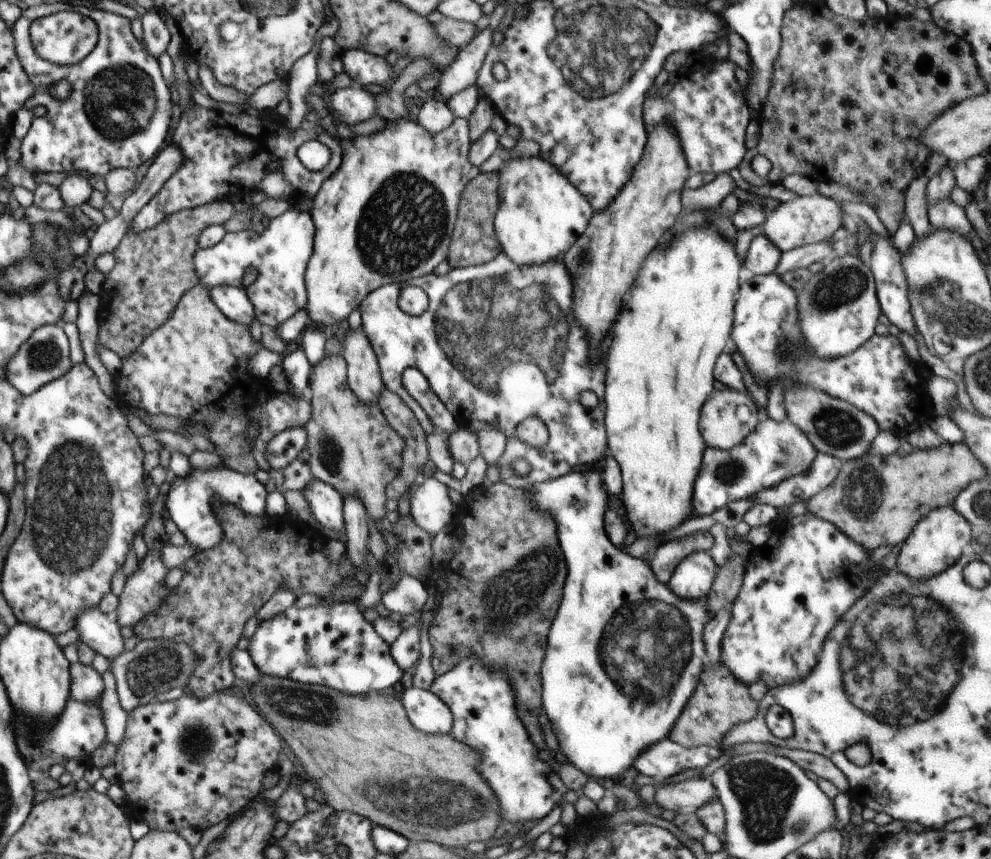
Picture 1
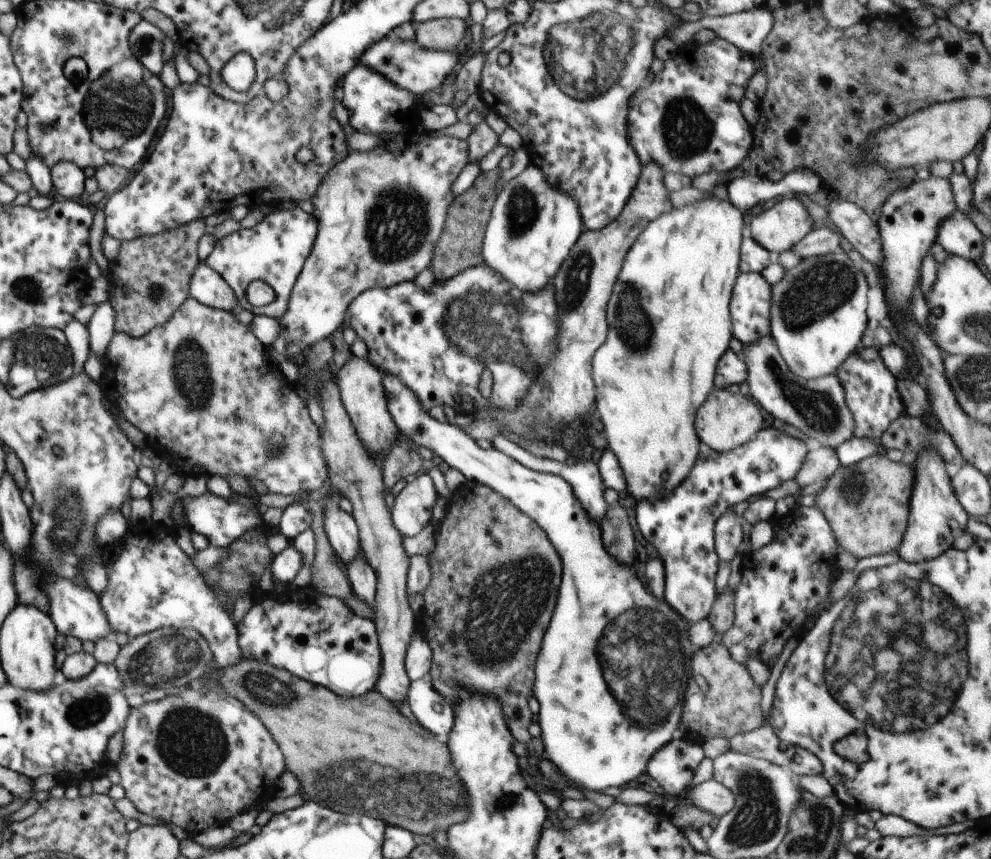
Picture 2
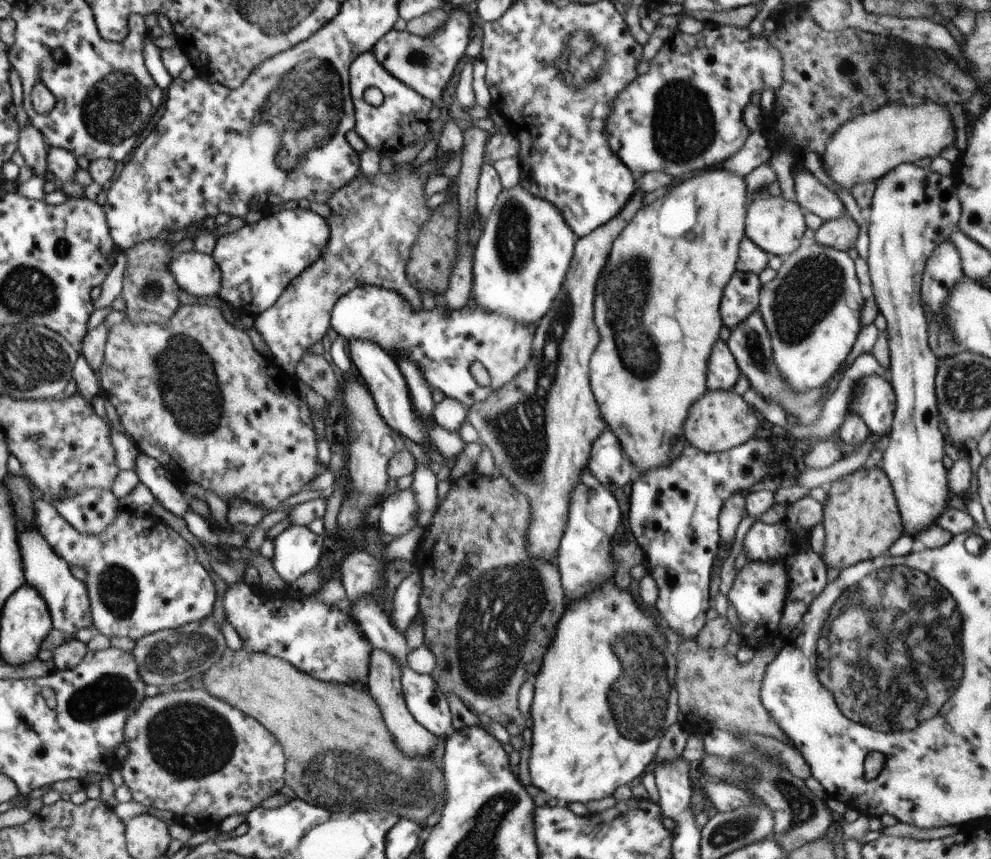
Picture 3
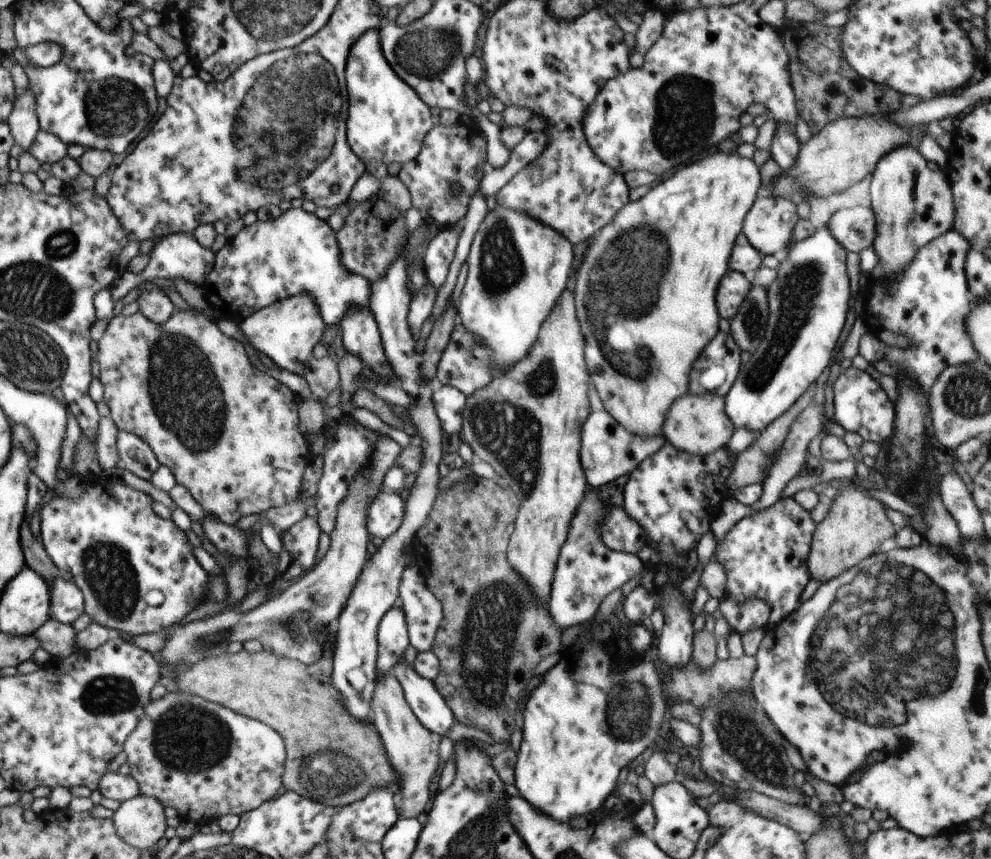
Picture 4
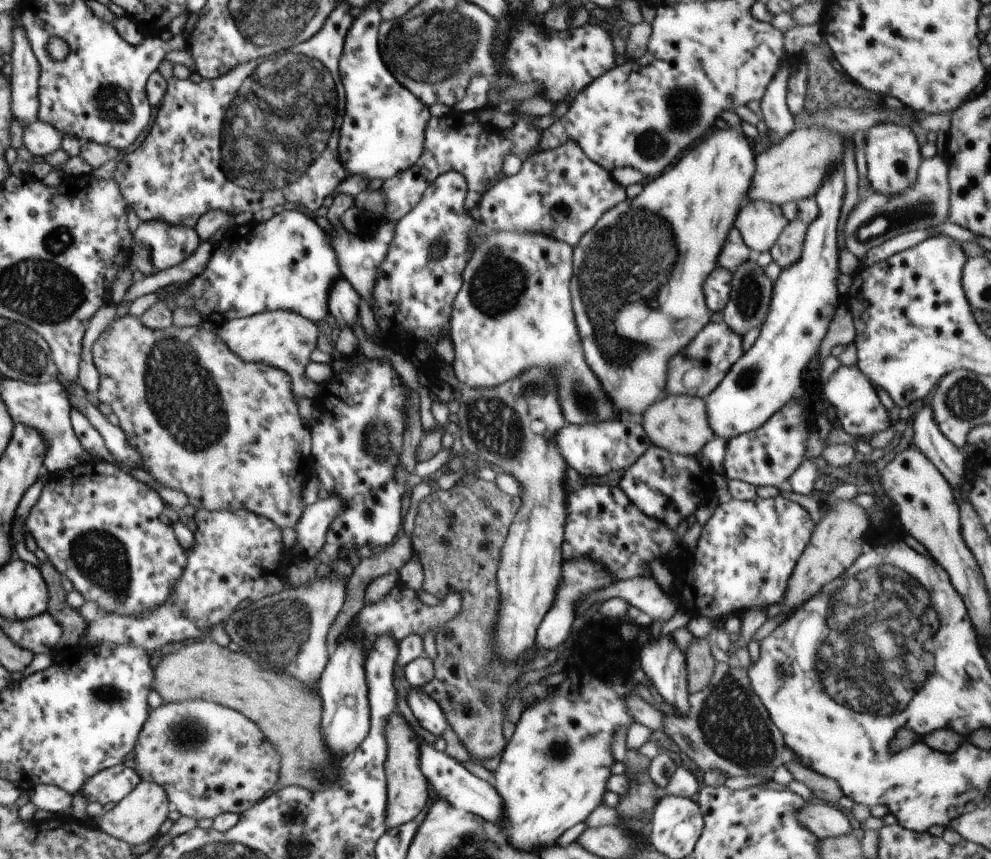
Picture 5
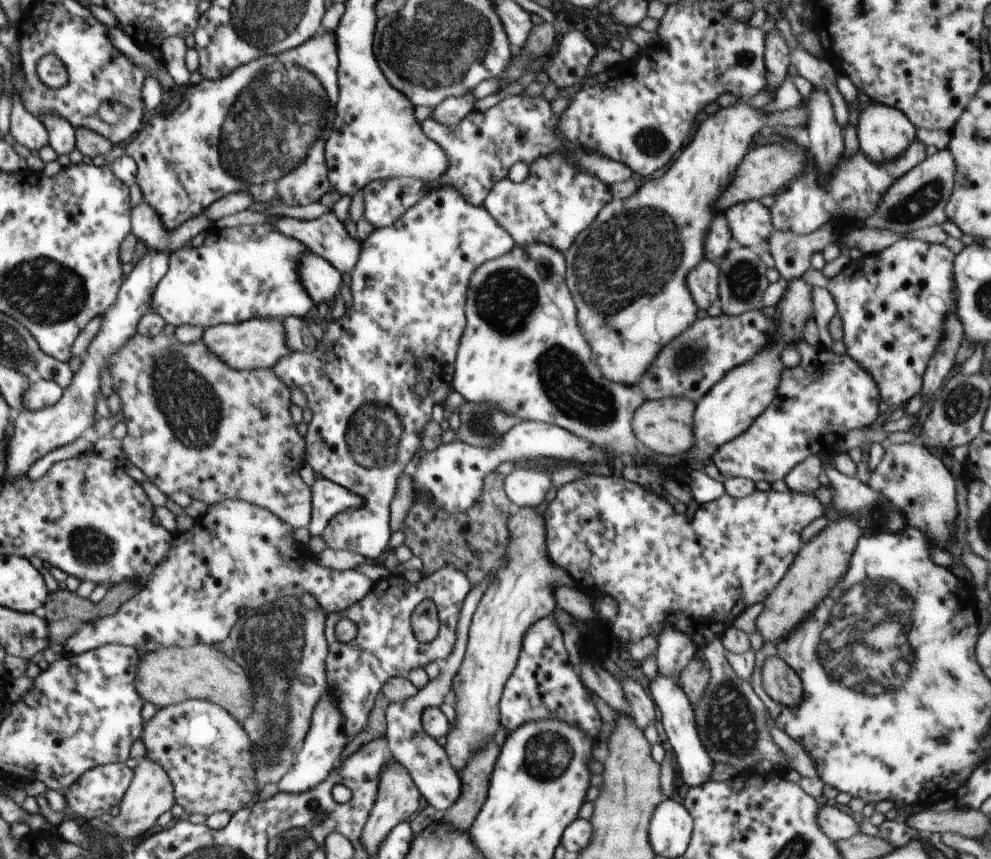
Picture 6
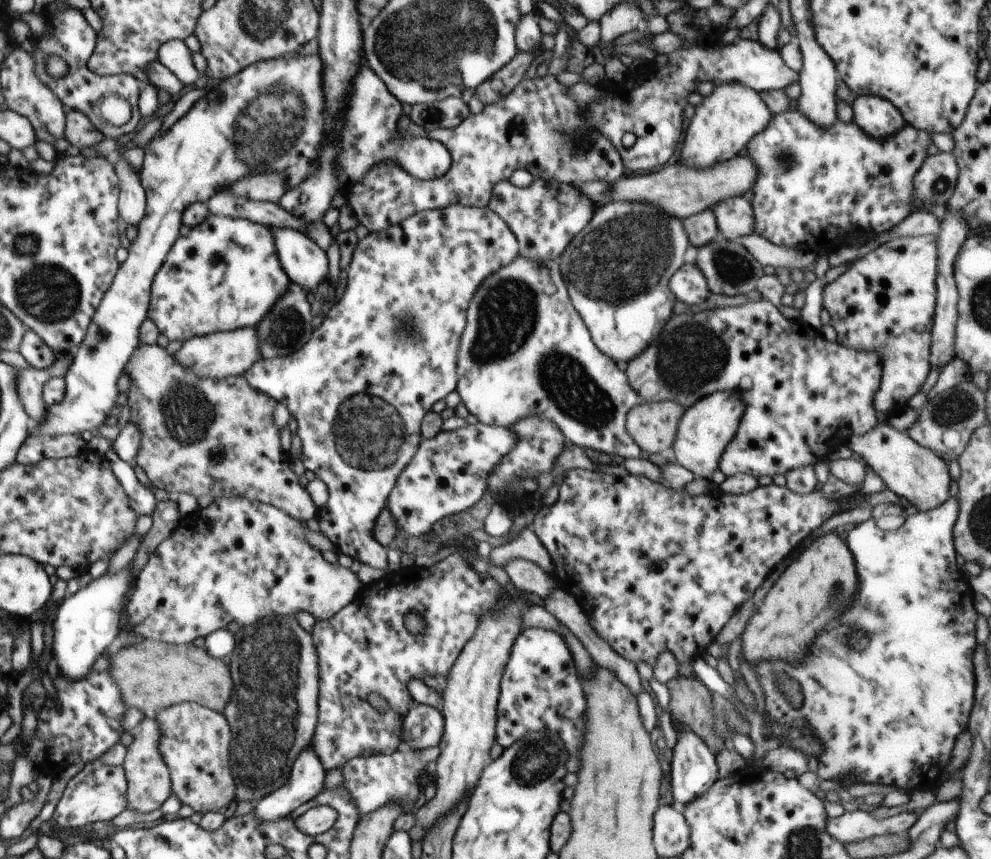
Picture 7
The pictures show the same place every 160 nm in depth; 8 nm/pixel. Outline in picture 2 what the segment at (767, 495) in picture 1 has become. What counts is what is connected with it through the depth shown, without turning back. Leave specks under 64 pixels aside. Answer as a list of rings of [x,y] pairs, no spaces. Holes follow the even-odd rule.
[[[810,445],[810,449],[798,470],[795,482],[799,486],[806,487],[814,482],[824,482],[830,479],[841,466],[837,453],[828,446]]]

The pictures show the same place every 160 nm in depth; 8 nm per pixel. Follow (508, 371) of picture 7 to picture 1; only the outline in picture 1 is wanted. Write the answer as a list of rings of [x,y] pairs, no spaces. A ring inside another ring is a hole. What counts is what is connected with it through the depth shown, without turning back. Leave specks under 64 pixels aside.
[[[540,155],[509,158],[499,172],[499,207],[495,214],[495,233],[501,246],[516,264],[539,265],[563,254],[584,234],[595,213],[583,194],[549,161]]]

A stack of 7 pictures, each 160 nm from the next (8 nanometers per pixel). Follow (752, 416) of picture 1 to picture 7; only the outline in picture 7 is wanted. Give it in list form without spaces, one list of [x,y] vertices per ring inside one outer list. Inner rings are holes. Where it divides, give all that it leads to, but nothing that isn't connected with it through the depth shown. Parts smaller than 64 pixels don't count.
[[[674,401],[642,402],[628,412],[625,425],[644,452],[670,454],[685,409]]]

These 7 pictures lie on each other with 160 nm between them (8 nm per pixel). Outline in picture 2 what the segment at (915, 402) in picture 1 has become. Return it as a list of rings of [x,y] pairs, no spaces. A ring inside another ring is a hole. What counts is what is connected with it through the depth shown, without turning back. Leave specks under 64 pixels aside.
[[[761,273],[738,274],[736,286],[732,288],[732,336],[742,345],[760,340],[770,334],[770,306],[772,306],[772,285]],[[876,343],[870,348],[863,348],[853,353],[835,373],[844,388],[846,406],[852,412],[854,420],[854,437],[876,440],[898,416],[905,413],[904,404],[896,388],[896,378],[884,366],[880,358],[880,346]]]

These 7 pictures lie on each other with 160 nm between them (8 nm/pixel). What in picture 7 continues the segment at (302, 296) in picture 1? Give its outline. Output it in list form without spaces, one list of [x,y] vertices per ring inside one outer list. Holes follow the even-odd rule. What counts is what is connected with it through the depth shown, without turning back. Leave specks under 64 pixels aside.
[[[209,214],[189,235],[178,237],[156,273],[151,286],[148,318],[151,318],[168,340],[187,341],[195,336],[216,331],[233,331],[256,327],[284,296],[290,277],[280,264],[270,227],[246,219],[233,219]]]

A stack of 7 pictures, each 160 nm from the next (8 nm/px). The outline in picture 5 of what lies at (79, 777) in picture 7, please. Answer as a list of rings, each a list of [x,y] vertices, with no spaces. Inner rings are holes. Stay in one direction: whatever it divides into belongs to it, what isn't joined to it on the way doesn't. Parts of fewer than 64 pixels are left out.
[[[124,764],[106,768],[92,778],[88,778],[80,792],[88,804],[98,802],[102,805],[117,804],[136,788],[140,778],[135,770]]]

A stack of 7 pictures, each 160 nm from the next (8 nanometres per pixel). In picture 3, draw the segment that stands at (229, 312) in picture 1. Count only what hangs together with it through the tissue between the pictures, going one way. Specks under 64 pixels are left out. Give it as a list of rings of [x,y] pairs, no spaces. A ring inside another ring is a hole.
[[[195,249],[189,252],[182,252],[178,257],[170,260],[168,270],[170,270],[170,274],[176,280],[179,288],[185,290],[194,298],[210,298],[210,296],[219,296],[222,293],[221,269],[211,255],[201,254]]]

